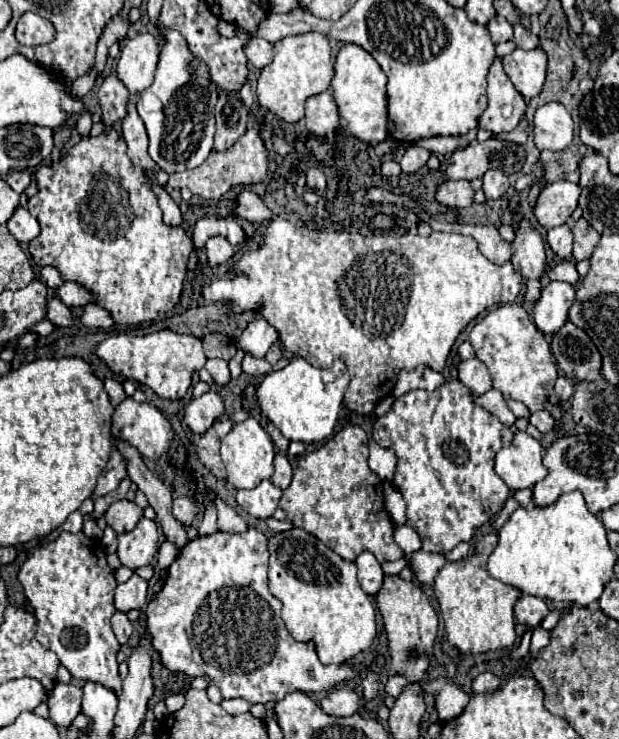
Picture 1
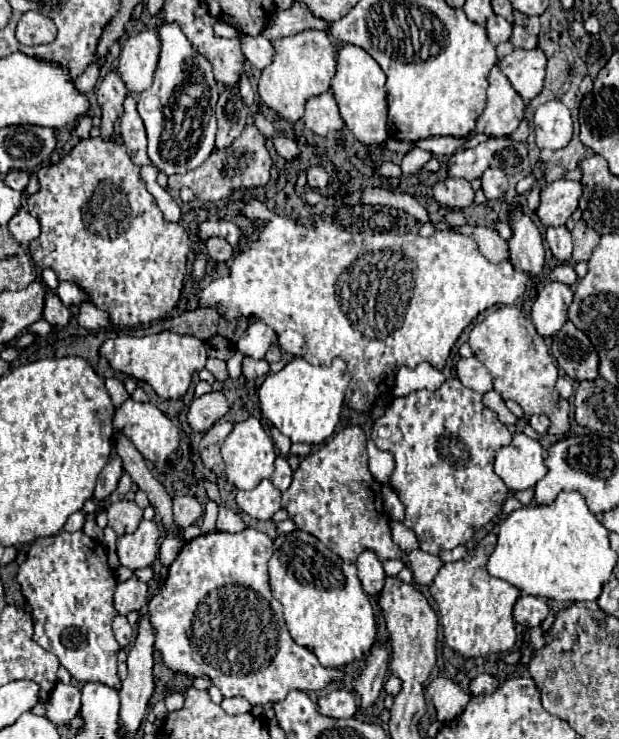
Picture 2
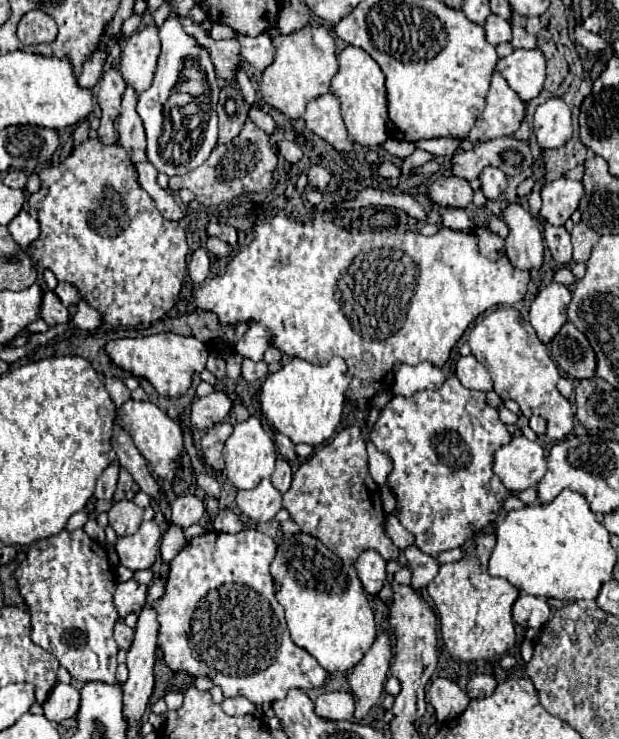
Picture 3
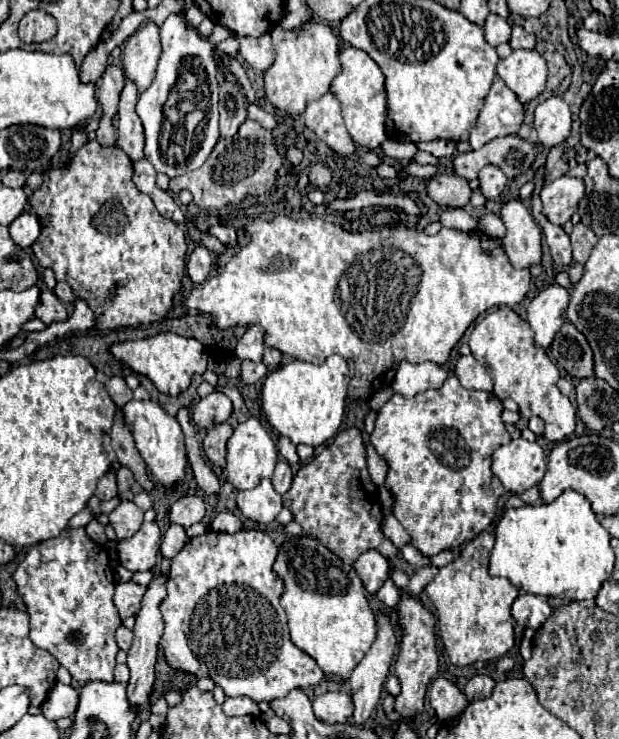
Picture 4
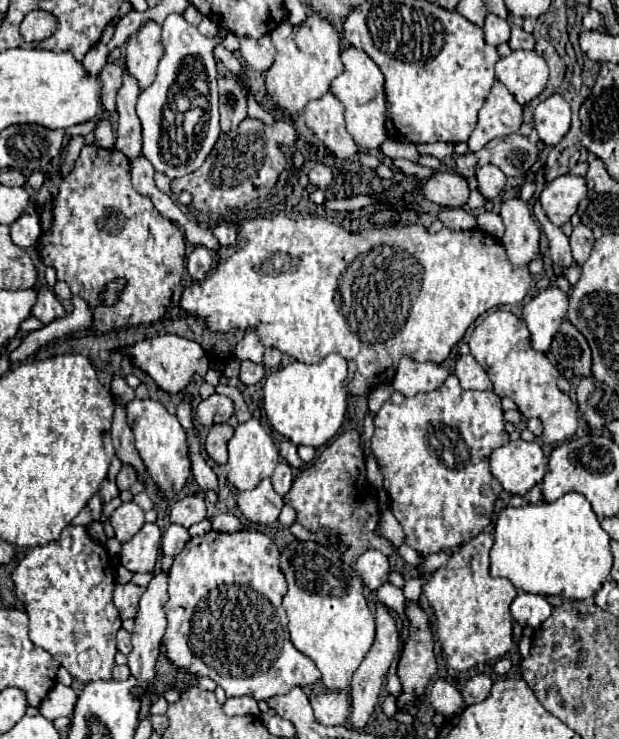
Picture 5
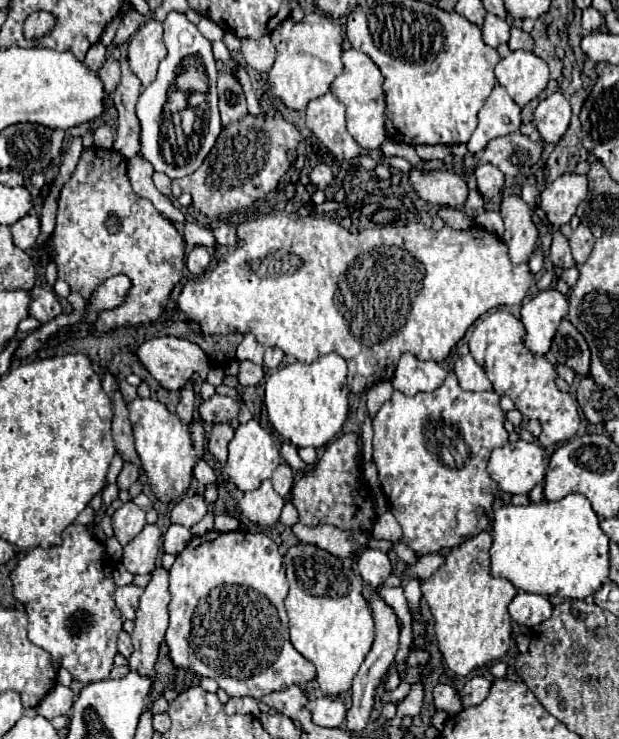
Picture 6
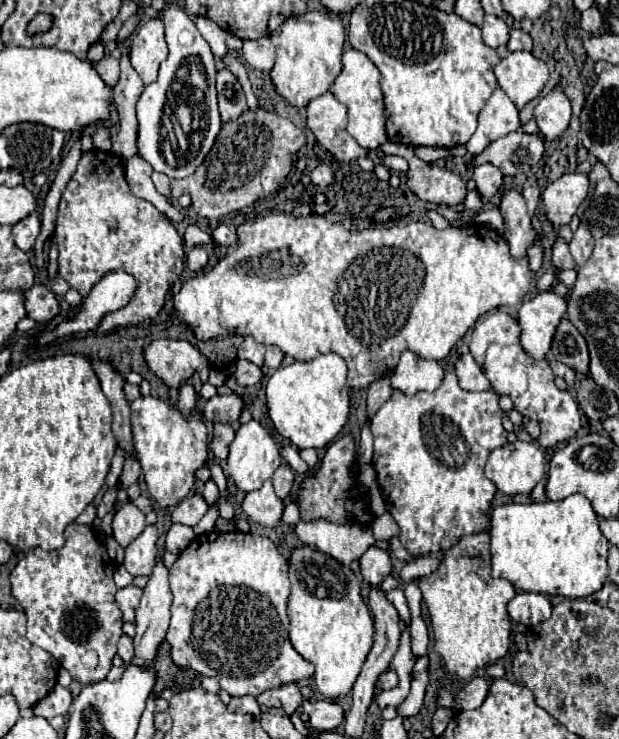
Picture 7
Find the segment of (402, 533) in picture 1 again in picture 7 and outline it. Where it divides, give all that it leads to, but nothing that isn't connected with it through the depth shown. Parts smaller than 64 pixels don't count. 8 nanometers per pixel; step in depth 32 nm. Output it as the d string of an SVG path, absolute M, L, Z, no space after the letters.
M388 512L382 514L382 516L378 516L378 518L374 520L374 524L372 524L372 534L374 534L376 540L396 538L398 532L400 532L400 528L398 528L398 524L394 522L392 514L388 514Z

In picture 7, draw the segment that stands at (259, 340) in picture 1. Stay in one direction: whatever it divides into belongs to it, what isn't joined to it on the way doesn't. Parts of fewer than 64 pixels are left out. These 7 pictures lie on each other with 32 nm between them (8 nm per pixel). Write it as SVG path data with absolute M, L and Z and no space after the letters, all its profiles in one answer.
M246 336L244 342L238 346L238 358L250 360L258 366L264 364L264 352L266 352L266 348L262 344L258 344L252 336Z

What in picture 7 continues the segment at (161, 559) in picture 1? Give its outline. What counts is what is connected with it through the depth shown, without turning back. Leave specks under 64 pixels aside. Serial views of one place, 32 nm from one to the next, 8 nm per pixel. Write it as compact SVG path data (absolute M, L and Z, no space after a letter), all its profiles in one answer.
M172 524L172 528L166 534L166 550L174 552L174 554L180 554L190 544L192 538L194 538L194 532L192 532L190 526Z

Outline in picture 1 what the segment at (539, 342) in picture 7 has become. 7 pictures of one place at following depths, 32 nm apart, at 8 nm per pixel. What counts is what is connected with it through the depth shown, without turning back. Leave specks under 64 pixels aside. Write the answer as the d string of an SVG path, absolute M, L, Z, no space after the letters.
M550 282L542 288L540 300L534 304L534 320L542 334L558 332L566 320L572 302L576 300L576 290L568 282Z

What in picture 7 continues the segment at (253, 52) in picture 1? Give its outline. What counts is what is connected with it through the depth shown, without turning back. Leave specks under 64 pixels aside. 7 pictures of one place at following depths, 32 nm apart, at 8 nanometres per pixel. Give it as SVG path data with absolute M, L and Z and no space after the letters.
M262 36L260 40L244 40L242 54L246 58L246 64L256 70L270 70L276 60L276 48L270 40L270 36Z

